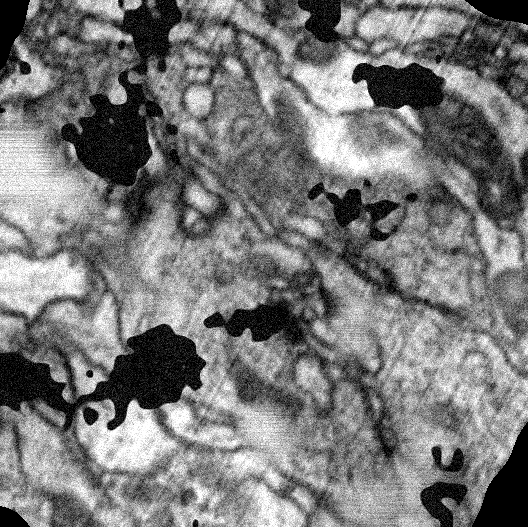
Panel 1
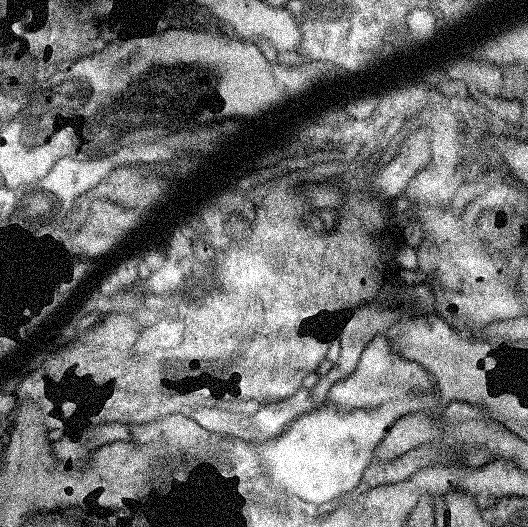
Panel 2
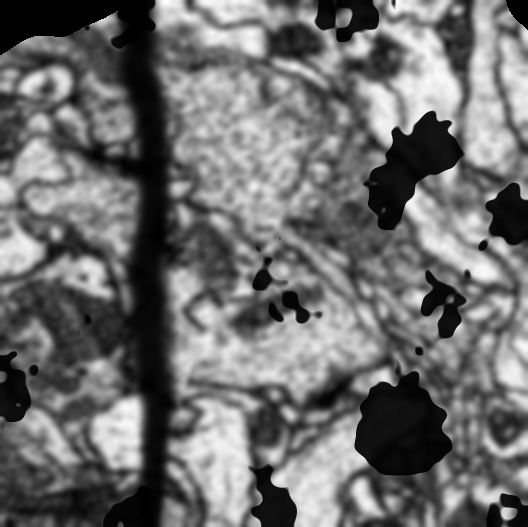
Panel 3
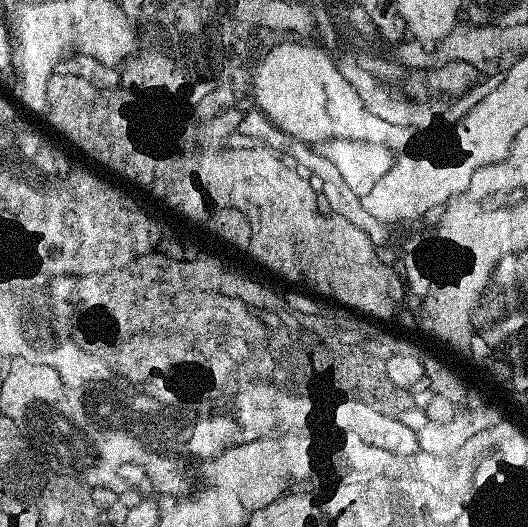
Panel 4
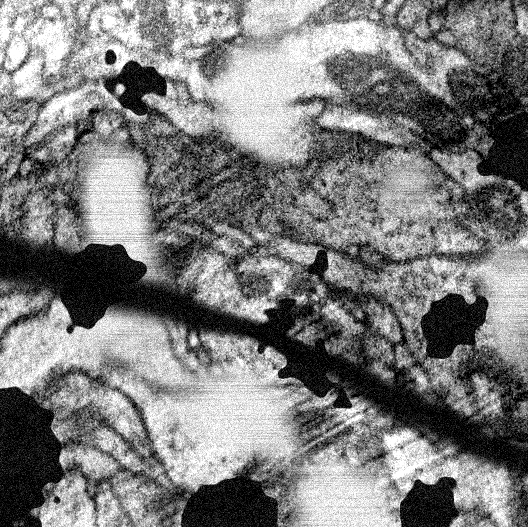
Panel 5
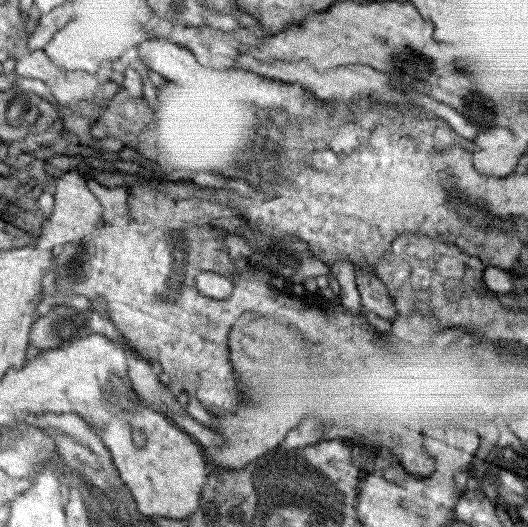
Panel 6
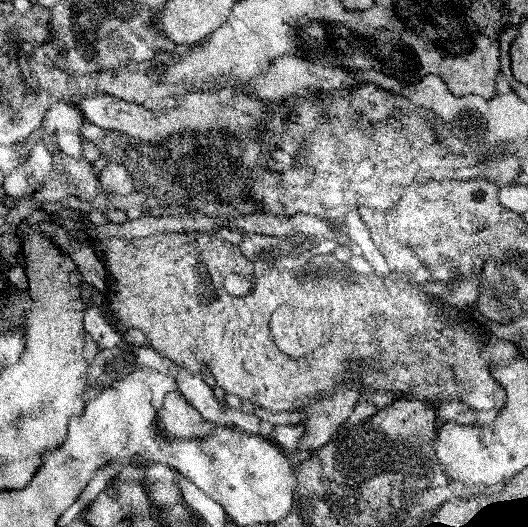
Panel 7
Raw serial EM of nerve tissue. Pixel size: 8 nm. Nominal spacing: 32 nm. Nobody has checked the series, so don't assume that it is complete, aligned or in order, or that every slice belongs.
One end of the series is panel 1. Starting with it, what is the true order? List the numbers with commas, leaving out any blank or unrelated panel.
1, 2, 5, 4, 7, 3, 6

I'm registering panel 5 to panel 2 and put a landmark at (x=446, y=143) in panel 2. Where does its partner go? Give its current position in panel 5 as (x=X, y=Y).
(x=40, y=227)

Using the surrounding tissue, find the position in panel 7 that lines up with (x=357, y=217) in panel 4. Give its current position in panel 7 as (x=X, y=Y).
(x=170, y=368)

